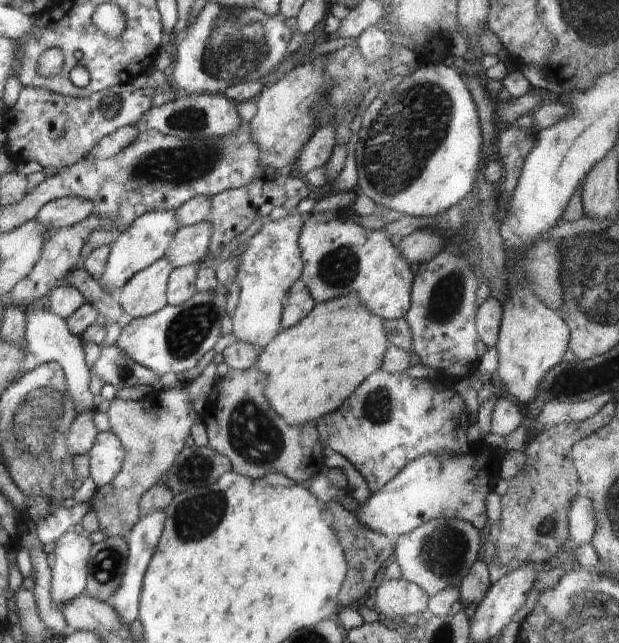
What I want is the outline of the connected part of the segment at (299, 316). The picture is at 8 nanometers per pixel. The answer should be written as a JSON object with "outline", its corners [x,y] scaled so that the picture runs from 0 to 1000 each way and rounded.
{"outline":[[[483,432],[470,445],[462,460],[457,487],[454,488],[454,505],[464,512],[481,504],[511,473],[509,463],[502,459],[494,440]]]}

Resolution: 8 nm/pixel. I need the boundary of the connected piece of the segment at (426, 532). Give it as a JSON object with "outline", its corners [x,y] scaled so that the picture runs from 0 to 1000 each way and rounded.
{"outline":[[[711,804],[646,832],[635,855],[649,886],[648,899],[674,908],[695,927],[724,911],[743,911],[761,880],[779,865],[780,841],[774,830],[753,810]]]}

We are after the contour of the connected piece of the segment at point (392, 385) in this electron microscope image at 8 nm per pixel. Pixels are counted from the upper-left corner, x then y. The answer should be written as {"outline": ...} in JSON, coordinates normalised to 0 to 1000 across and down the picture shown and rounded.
{"outline":[[[614,572],[603,579],[543,641],[514,653],[515,683],[523,695],[541,700],[564,715],[591,745],[596,764],[609,767],[633,747],[664,715],[701,705],[753,705],[761,692],[753,672],[761,663],[750,621],[730,605],[690,588],[667,588],[656,580],[625,580]]]}

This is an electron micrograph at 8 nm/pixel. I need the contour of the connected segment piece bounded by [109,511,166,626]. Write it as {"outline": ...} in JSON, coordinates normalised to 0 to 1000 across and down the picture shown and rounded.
{"outline":[[[249,795],[239,798],[236,802],[226,804],[202,838],[205,851],[208,852],[205,879],[202,891],[195,896],[197,902],[194,911],[176,933],[176,939],[191,952],[197,964],[207,974],[210,974],[225,956],[225,930],[228,925],[231,899],[242,869],[249,865],[249,858],[252,858],[252,851],[267,816],[267,806],[267,795]]]}

